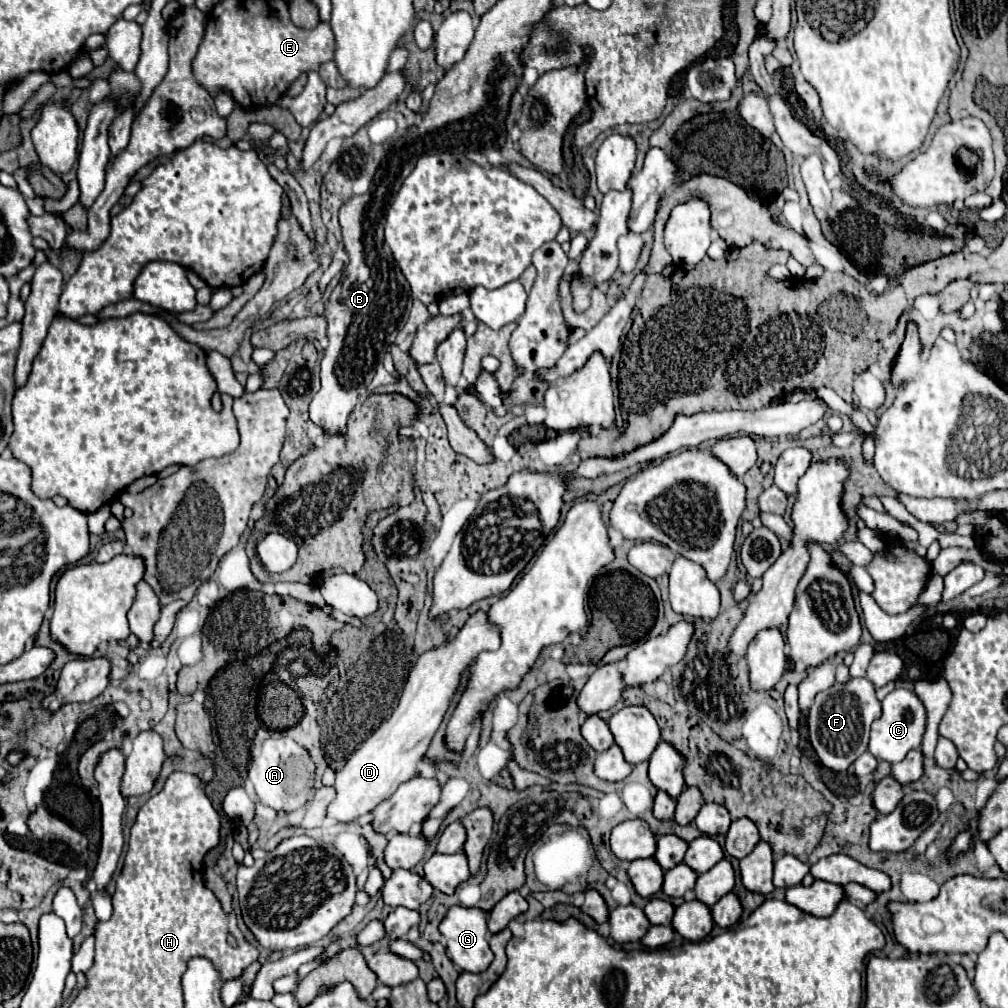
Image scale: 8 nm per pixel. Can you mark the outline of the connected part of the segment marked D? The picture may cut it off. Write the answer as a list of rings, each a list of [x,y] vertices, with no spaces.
[[[476,613],[450,643],[420,655],[409,673],[408,683],[394,713],[362,743],[354,755],[350,755],[346,765],[336,771],[336,797],[328,805],[326,817],[336,823],[360,819],[378,803],[390,799],[400,783],[410,781],[416,775],[416,765],[426,753],[434,733],[442,723],[446,707],[458,689],[462,669],[470,667],[472,659],[476,659],[480,651],[496,647],[500,647],[500,635],[496,635],[496,627],[486,621],[486,613]]]

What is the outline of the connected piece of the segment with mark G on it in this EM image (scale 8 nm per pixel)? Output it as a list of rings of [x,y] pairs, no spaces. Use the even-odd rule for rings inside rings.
[[[450,907],[448,915],[440,923],[440,933],[446,943],[446,953],[450,961],[458,967],[458,971],[468,971],[468,973],[482,973],[488,969],[492,963],[494,955],[488,947],[488,927],[486,927],[486,917],[484,911],[480,909],[466,909],[466,907]]]

